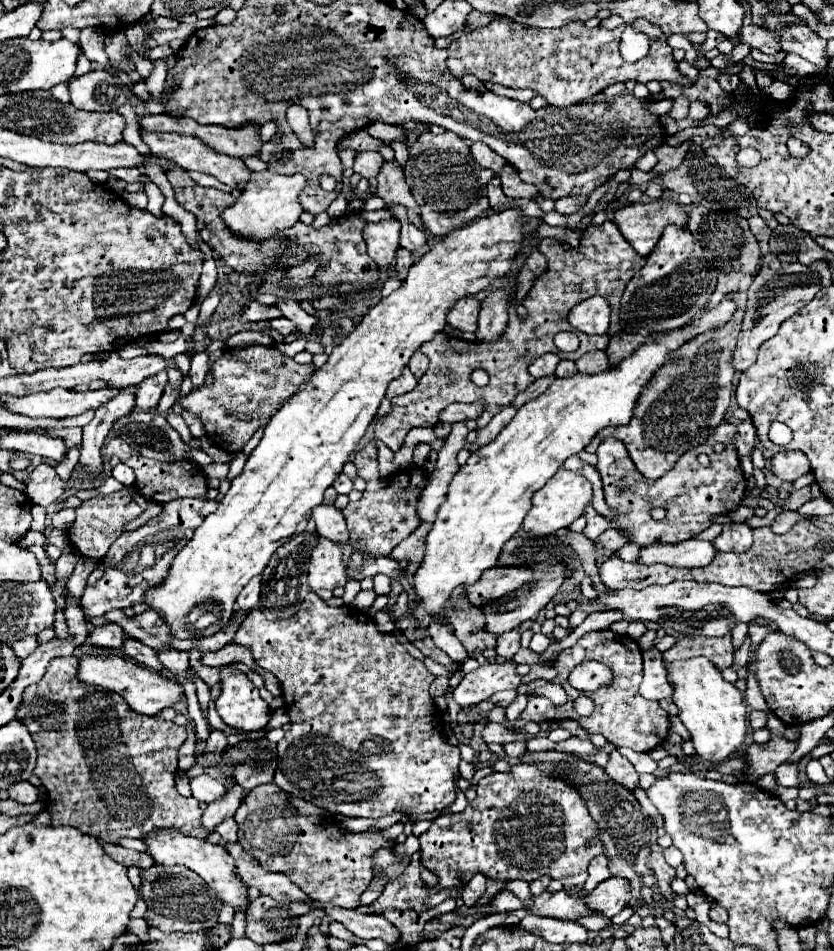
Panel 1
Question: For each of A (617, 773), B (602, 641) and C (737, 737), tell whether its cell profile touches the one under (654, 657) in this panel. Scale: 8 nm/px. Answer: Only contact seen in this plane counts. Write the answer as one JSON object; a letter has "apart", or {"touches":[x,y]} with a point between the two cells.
{"A":"apart","B":{"touches":[641,681]},"C":{"touches":[670,682]}}

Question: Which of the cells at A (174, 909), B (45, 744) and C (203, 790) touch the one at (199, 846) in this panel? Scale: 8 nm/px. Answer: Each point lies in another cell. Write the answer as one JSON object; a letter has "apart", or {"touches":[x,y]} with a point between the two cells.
{"A":{"touches":[198,875]},"B":{"touches":[175,831]},"C":"apart"}

